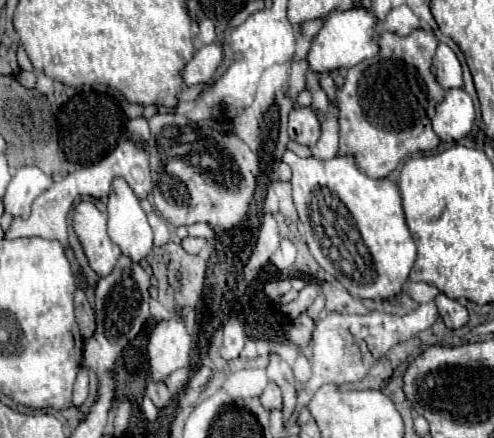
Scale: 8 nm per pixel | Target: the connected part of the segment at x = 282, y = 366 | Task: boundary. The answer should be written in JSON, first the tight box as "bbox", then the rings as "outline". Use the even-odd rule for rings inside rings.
{"bbox":[267,355,297,421],"outline":[[[271,355],[271,361],[267,365],[267,375],[273,383],[279,385],[279,389],[283,393],[283,421],[289,421],[289,417],[293,415],[295,405],[297,405],[293,371],[285,361],[281,361],[279,355]]]}

